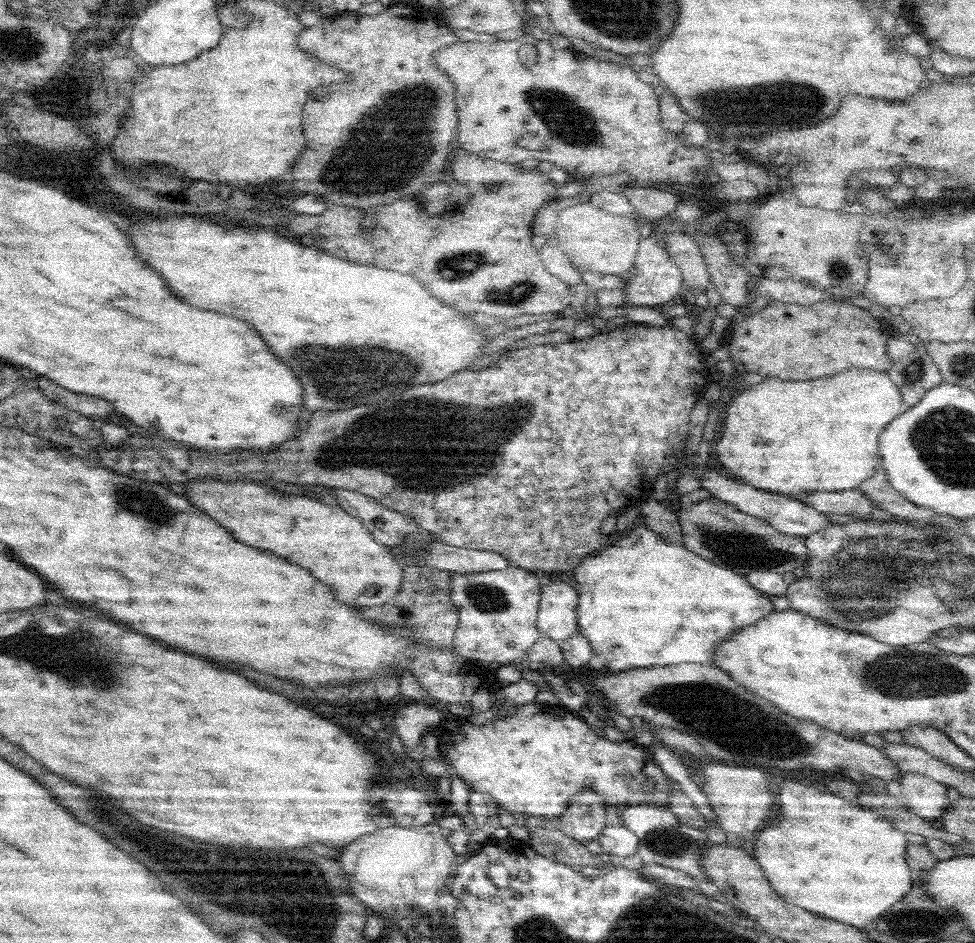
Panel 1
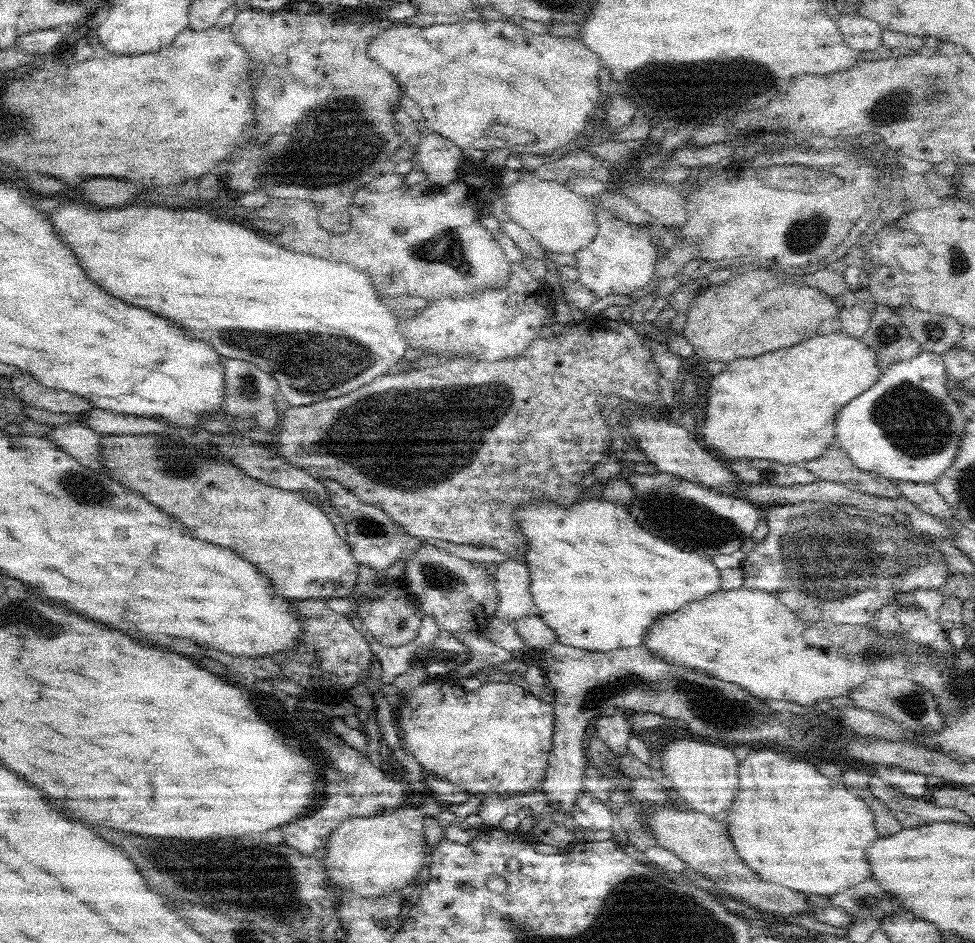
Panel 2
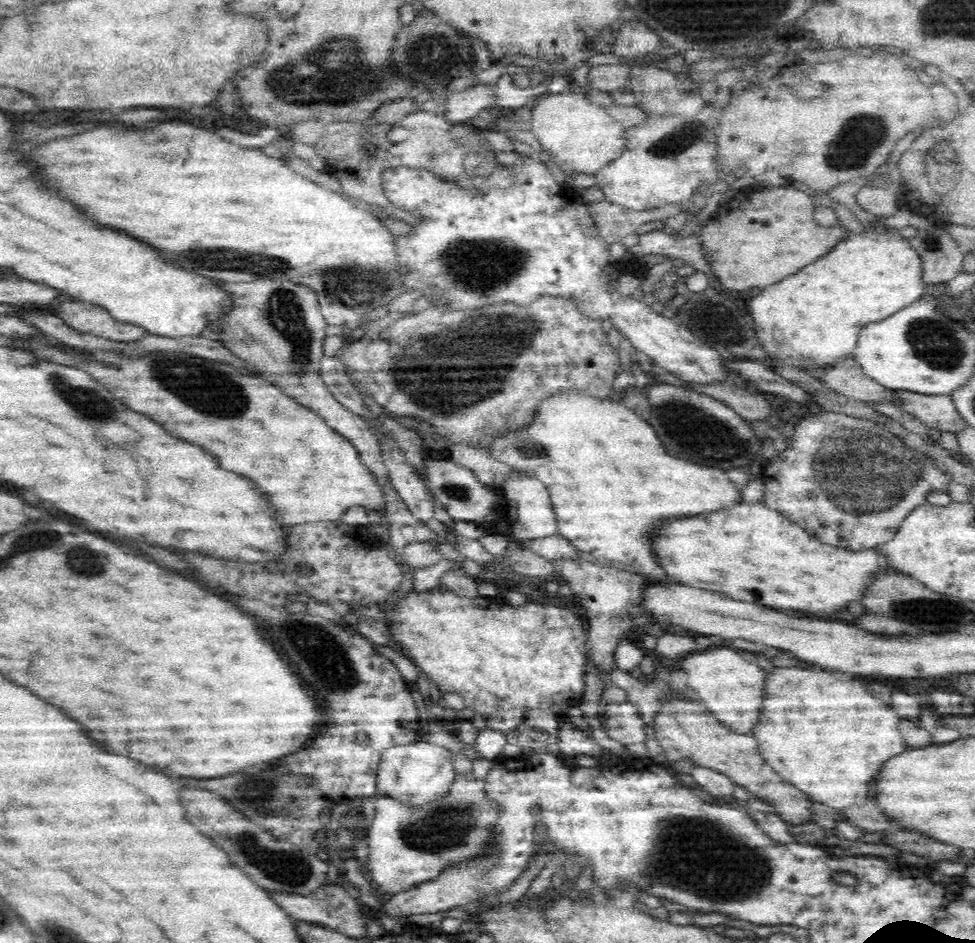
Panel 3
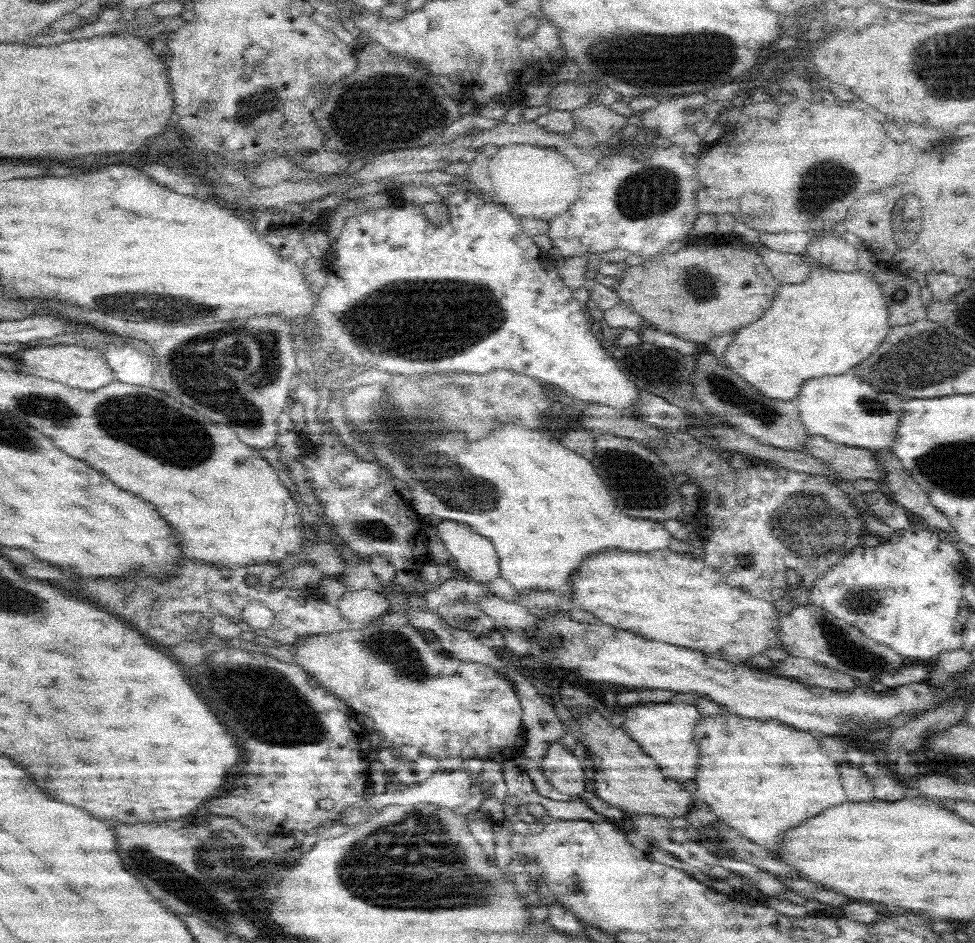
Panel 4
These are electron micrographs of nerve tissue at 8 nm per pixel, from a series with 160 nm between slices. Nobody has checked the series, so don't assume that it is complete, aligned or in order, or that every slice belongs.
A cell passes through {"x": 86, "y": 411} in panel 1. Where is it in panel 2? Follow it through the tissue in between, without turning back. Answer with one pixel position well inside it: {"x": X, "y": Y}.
{"x": 25, "y": 386}

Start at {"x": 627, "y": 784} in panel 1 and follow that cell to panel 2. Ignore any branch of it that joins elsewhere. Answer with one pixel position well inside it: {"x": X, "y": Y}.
{"x": 495, "y": 741}

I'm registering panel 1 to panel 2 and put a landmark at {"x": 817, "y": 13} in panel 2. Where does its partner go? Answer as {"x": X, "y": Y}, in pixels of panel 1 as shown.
{"x": 857, "y": 31}

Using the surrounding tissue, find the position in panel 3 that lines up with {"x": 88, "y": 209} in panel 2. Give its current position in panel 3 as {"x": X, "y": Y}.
{"x": 123, "y": 144}

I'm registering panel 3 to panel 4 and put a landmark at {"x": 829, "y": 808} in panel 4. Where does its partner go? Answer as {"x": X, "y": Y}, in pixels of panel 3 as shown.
{"x": 876, "y": 748}

